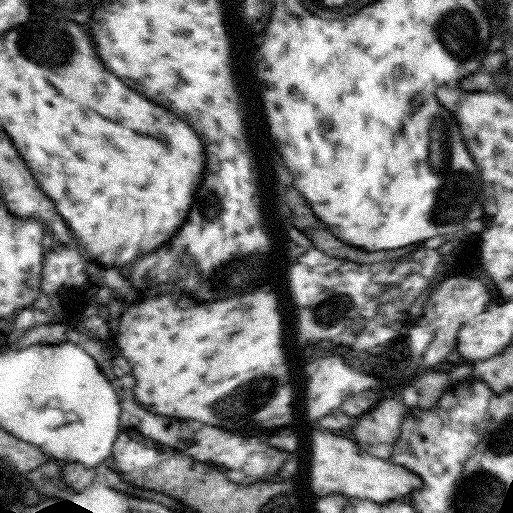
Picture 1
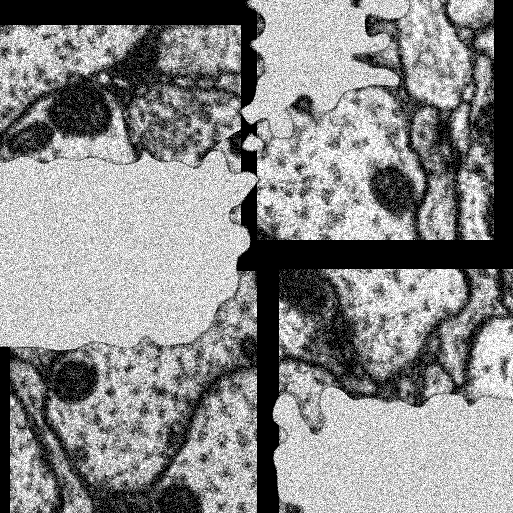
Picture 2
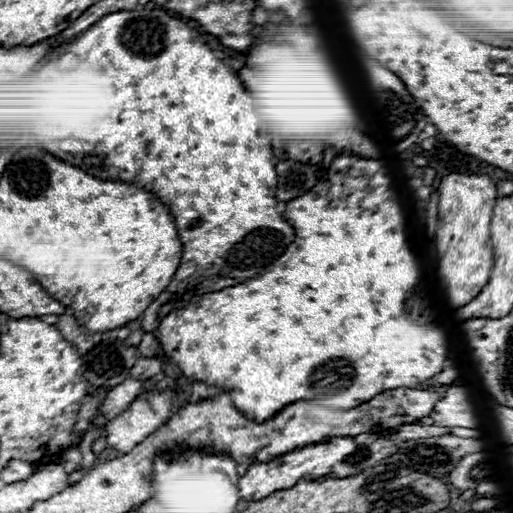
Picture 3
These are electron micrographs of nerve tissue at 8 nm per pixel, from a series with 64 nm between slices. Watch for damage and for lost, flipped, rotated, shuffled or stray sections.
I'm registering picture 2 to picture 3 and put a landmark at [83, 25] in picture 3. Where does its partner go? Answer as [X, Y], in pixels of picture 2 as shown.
[49, 436]

